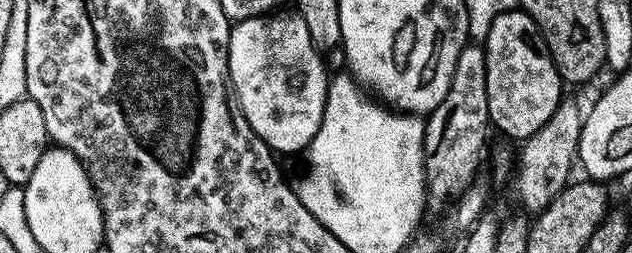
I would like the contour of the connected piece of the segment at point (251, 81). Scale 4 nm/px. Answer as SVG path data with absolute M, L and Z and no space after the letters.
M298 16L291 17L247 18L235 23L228 36L228 79L232 82L238 104L256 137L281 155L292 154L295 150L303 151L314 140L324 119L330 81L330 73L320 59L323 58L321 51L310 40L306 24Z

